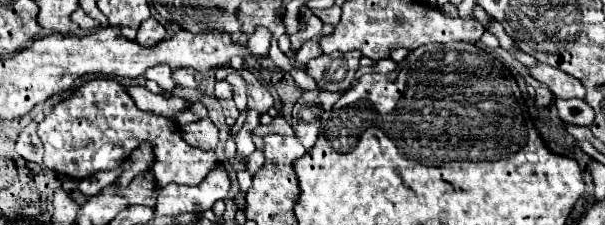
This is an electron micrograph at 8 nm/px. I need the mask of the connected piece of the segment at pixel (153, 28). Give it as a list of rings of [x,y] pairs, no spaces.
[[[147,19],[141,23],[139,31],[137,31],[137,39],[139,39],[139,45],[157,45],[159,41],[165,39],[165,27],[159,25],[159,21],[155,19]]]

